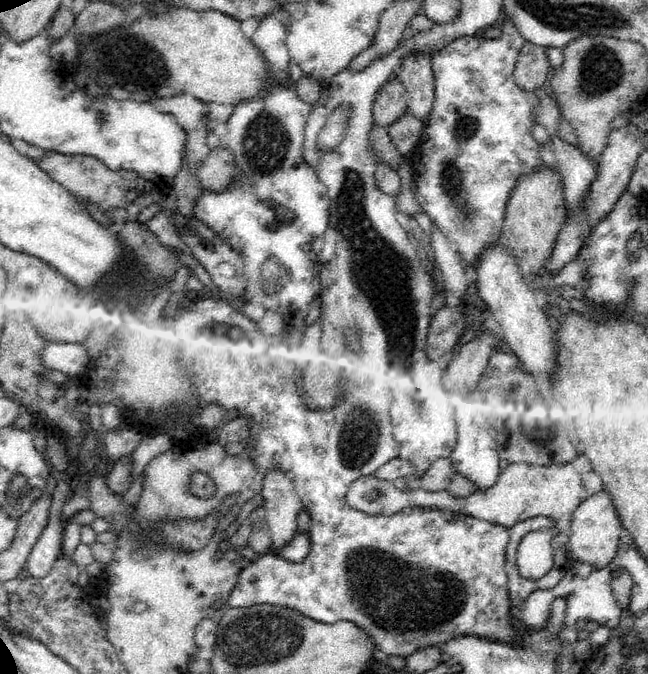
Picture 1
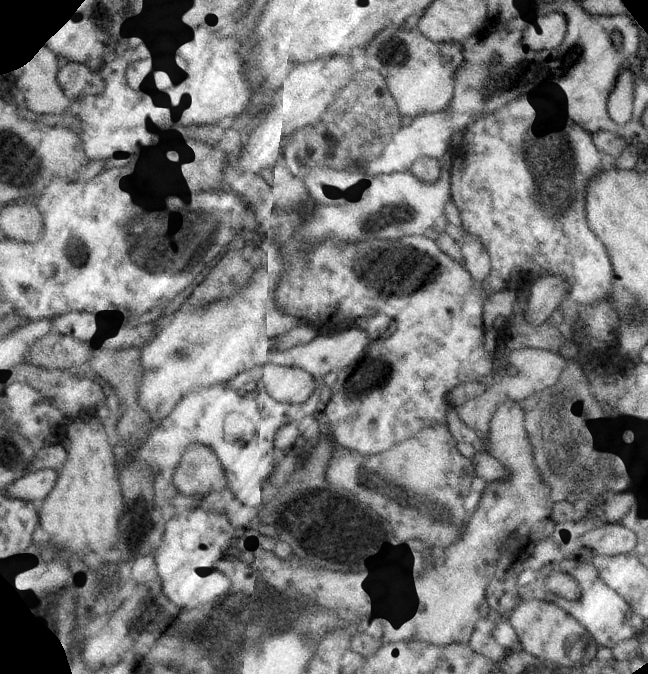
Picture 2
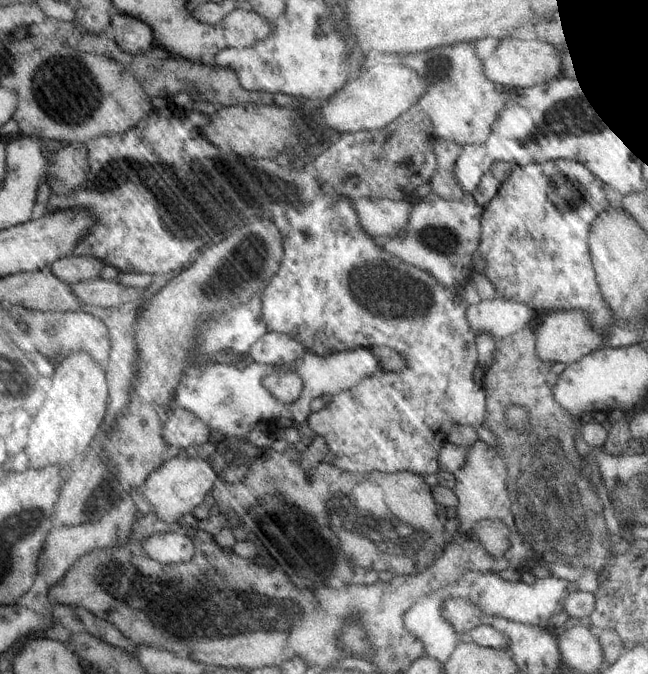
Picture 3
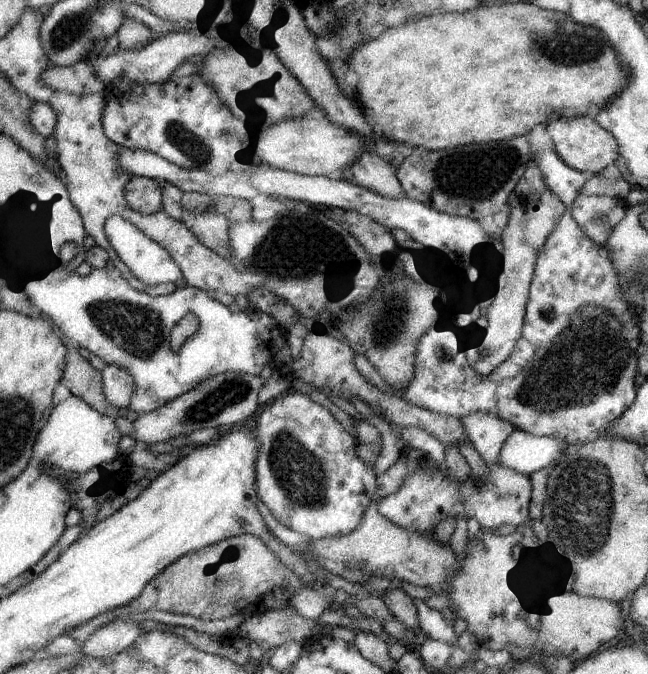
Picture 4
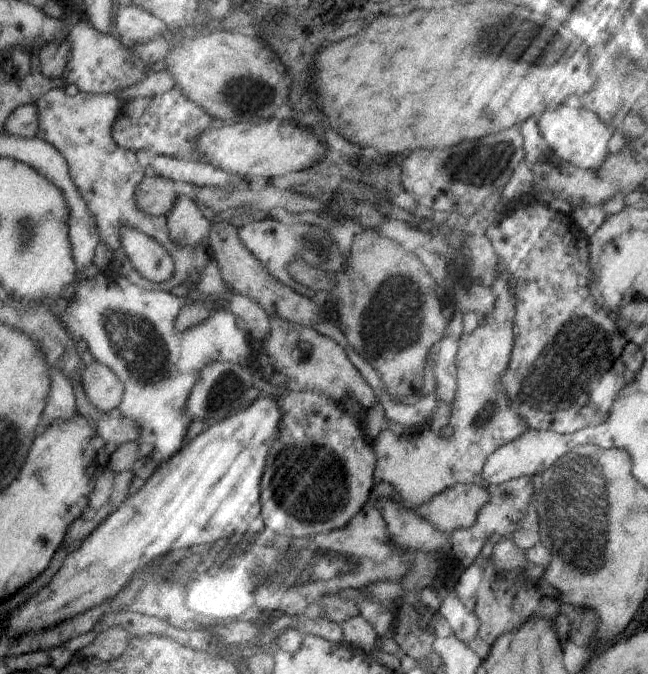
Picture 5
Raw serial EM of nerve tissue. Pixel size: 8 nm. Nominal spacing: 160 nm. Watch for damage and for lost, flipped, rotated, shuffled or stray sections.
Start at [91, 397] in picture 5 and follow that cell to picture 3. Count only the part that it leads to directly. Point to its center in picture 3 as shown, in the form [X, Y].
[183, 429]

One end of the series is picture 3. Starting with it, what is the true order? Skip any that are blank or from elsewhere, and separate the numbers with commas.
3, 2, 1, 4, 5

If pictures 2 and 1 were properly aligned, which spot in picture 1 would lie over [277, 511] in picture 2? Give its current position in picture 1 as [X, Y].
[151, 238]

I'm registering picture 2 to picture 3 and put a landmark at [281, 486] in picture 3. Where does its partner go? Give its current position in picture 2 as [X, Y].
[312, 479]

